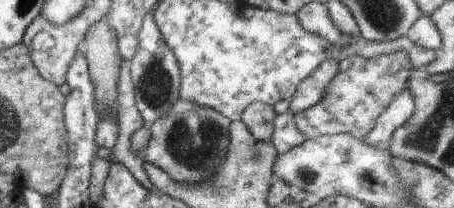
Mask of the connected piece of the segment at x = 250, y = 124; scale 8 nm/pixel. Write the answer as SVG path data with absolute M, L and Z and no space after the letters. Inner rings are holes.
M252 102L241 113L240 121L257 141L270 140L274 131L277 112L274 105L265 102Z

